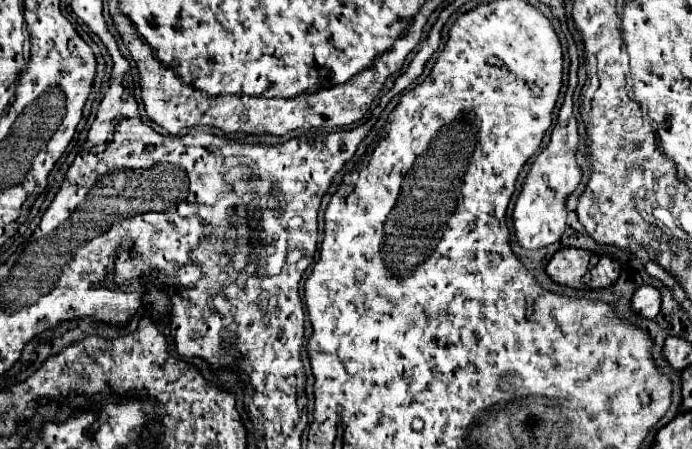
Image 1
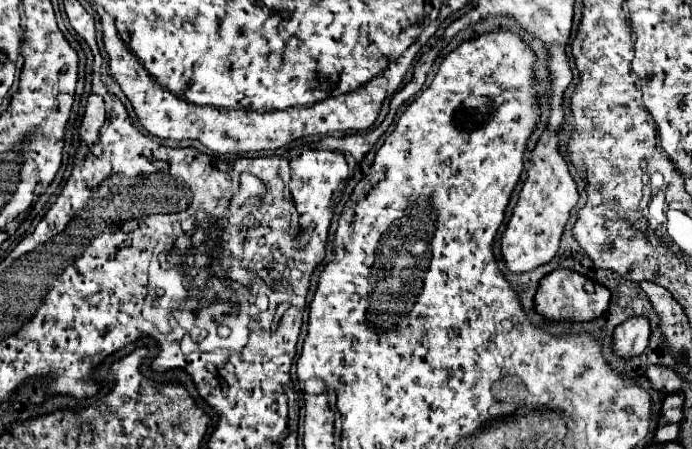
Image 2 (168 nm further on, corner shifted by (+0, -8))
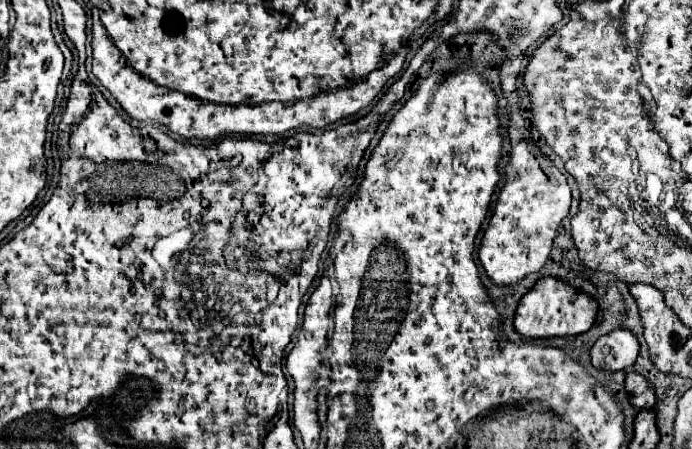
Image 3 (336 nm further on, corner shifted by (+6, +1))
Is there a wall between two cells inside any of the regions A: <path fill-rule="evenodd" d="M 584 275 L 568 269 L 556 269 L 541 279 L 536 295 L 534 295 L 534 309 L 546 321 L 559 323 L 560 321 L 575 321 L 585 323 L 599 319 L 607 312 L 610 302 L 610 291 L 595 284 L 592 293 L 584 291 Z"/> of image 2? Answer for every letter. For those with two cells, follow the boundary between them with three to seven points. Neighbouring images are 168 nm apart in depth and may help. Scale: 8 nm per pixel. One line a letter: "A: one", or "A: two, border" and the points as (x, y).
A: one

